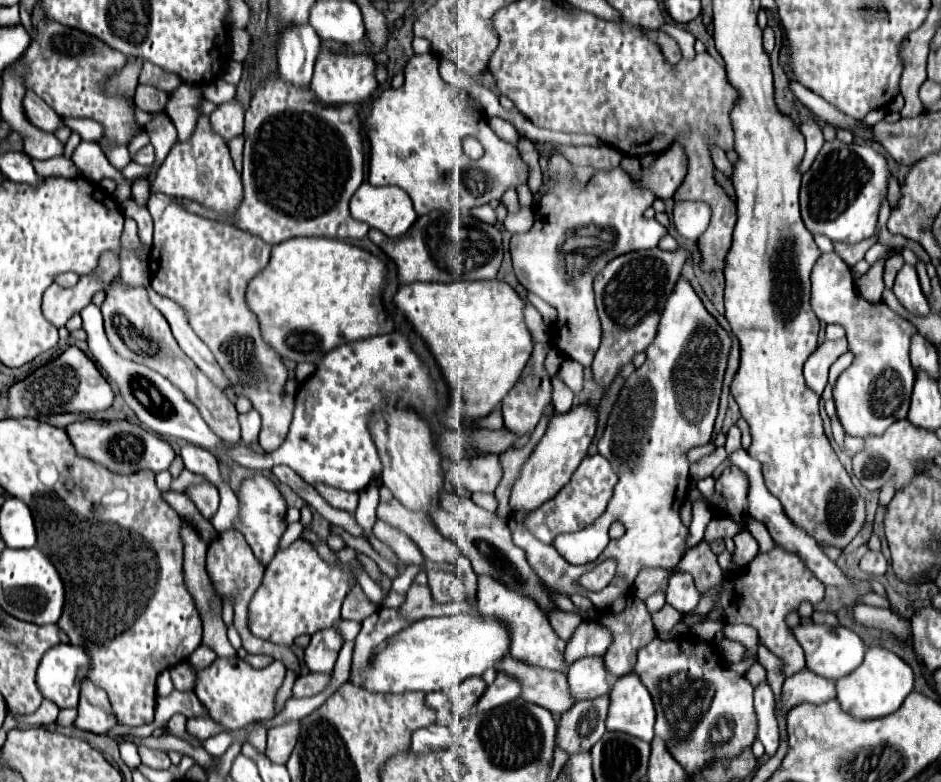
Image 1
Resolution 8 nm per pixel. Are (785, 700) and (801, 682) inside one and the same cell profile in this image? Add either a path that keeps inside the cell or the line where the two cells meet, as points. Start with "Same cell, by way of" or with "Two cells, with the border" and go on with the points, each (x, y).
Same cell, by way of (797, 695)

